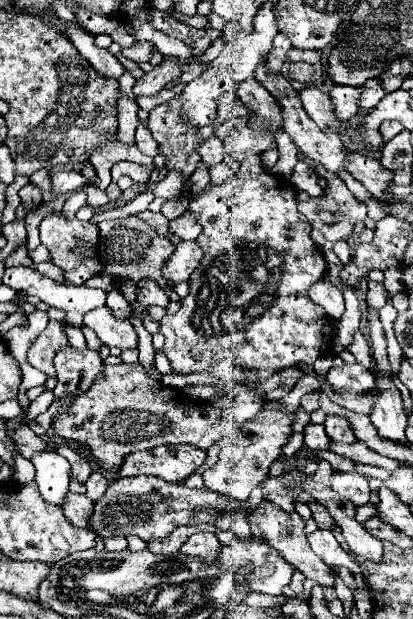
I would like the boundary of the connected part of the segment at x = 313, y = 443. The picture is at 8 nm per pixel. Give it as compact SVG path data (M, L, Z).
M308 424L304 428L304 444L310 448L310 450L328 450L330 448L330 442L328 440L328 434L324 432L324 426L322 424Z

